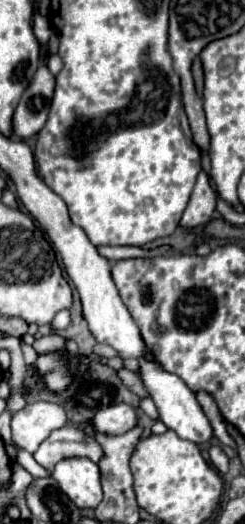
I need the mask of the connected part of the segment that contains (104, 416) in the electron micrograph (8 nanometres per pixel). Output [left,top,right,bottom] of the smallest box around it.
[93,404,137,434]

